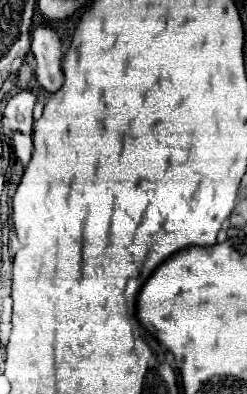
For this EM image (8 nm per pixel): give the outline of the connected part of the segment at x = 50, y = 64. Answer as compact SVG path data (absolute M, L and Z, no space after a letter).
M39 24L33 28L31 34L31 52L37 60L35 76L39 84L47 92L55 92L63 84L63 72L61 72L61 40L57 32L45 24Z

